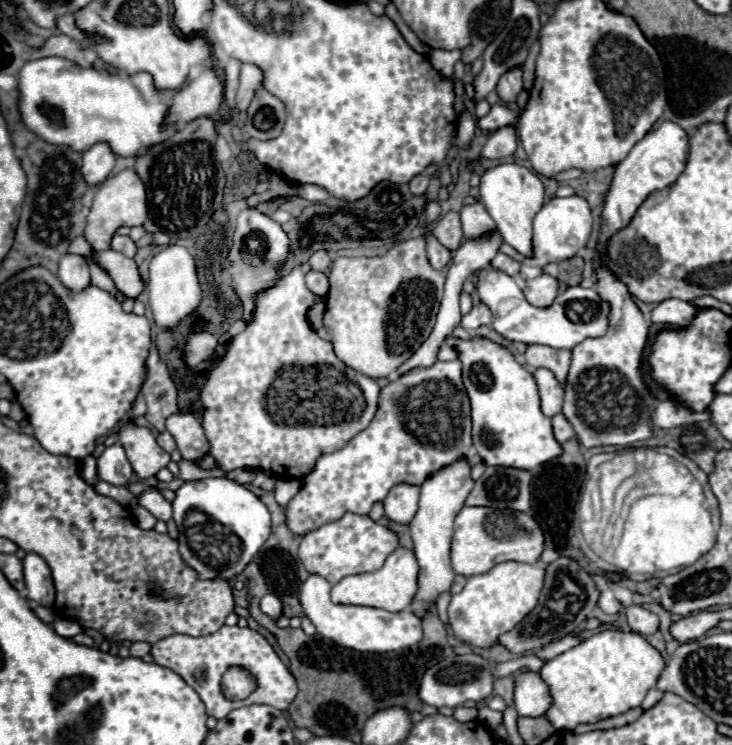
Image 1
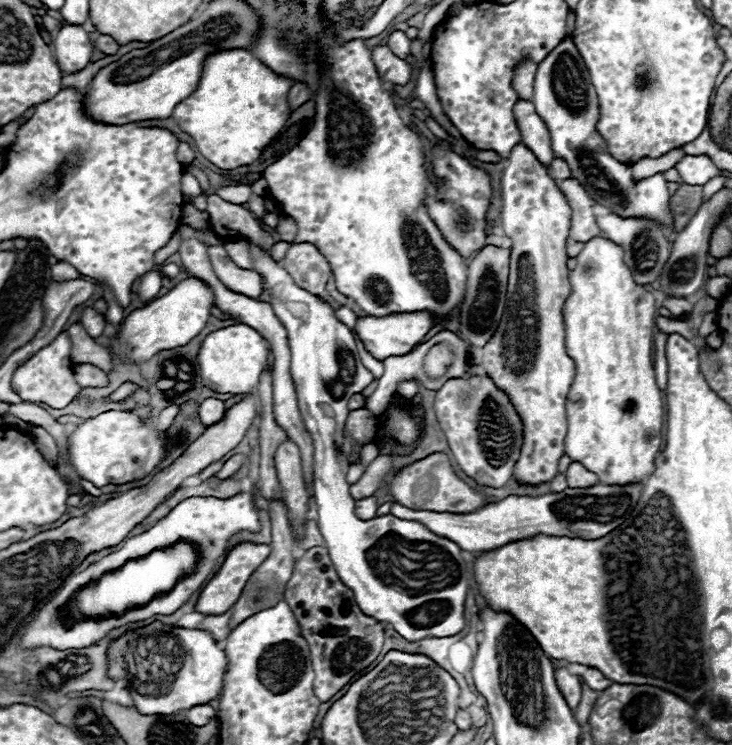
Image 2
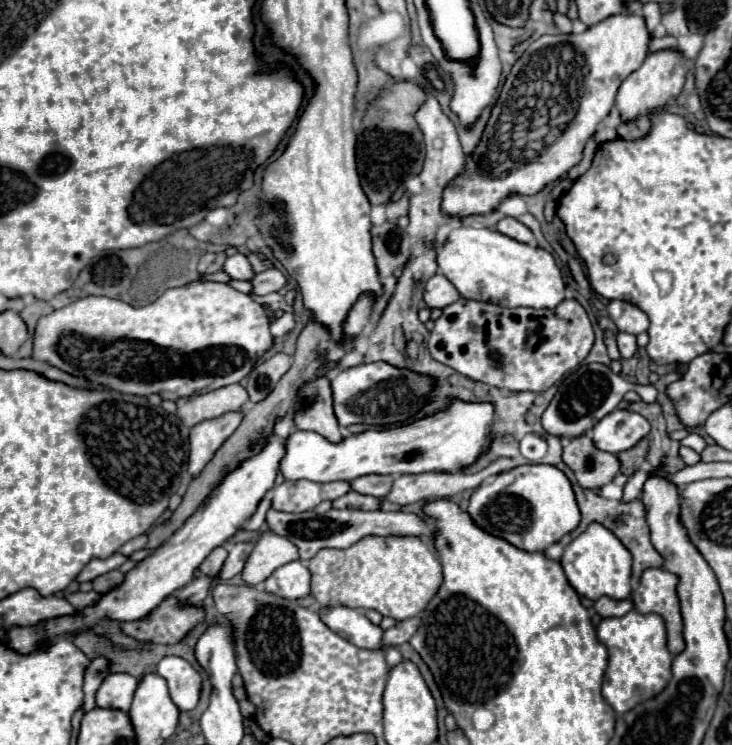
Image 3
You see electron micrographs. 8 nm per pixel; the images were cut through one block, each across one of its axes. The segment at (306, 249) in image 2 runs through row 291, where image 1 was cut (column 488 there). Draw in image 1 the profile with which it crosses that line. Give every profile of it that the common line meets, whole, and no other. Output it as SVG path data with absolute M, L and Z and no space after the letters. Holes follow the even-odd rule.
M478 302L478 304L472 306L472 310L468 314L462 316L460 326L470 332L470 330L476 330L484 324L492 324L492 320L494 320L494 314L490 312L490 308L484 302Z

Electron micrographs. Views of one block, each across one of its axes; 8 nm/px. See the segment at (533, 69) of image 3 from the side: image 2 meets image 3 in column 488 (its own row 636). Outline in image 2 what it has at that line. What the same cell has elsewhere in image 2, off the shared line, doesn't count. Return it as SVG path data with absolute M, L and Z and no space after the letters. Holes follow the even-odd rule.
M152 622L148 626L128 630L110 644L108 650L108 676L114 680L128 680L128 692L134 700L134 706L140 714L176 714L180 710L192 708L192 704L208 704L222 692L222 676L228 668L224 650L216 646L216 640L206 630L188 630L174 624Z

